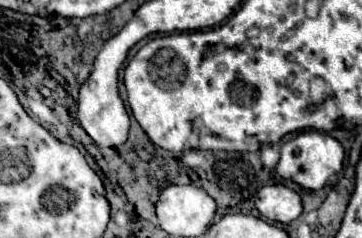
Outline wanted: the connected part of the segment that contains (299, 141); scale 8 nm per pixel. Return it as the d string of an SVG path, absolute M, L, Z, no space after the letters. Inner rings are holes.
M305 130L281 146L281 160L277 164L277 172L281 178L293 180L301 188L321 190L327 180L343 168L343 158L345 150L333 136L317 130Z

